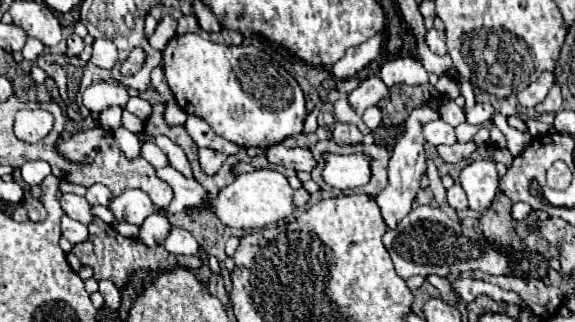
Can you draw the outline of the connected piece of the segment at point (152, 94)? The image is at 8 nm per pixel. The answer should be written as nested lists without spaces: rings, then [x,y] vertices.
[[[156,67],[152,71],[152,85],[146,93],[140,93],[142,99],[146,99],[150,105],[156,105],[156,103],[166,103],[170,101],[174,95],[170,95],[170,87],[166,87],[166,79],[164,79],[164,71],[162,67]]]

